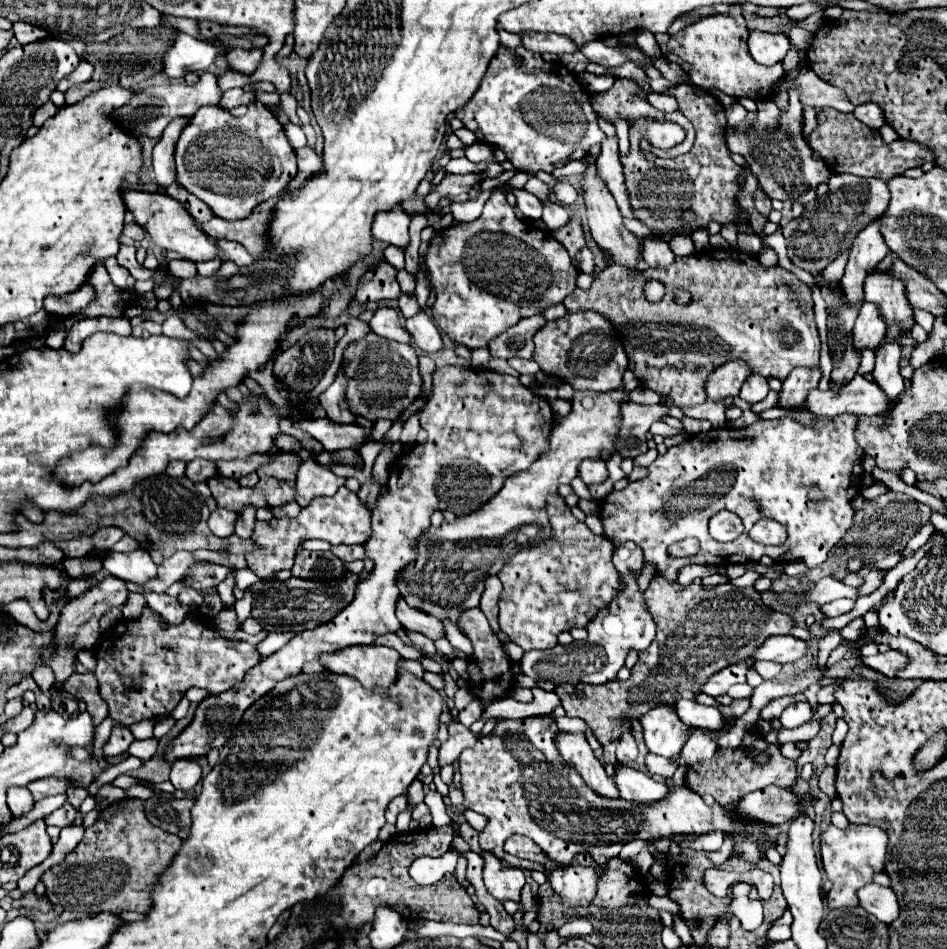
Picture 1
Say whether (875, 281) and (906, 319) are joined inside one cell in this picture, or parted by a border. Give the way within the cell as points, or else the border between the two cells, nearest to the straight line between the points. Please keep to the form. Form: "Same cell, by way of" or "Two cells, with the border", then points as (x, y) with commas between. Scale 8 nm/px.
Same cell, by way of (893, 298)

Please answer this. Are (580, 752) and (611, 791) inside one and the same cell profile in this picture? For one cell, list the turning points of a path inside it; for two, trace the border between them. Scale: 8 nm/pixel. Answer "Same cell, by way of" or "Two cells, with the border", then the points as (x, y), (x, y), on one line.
Same cell, by way of (597, 770)

